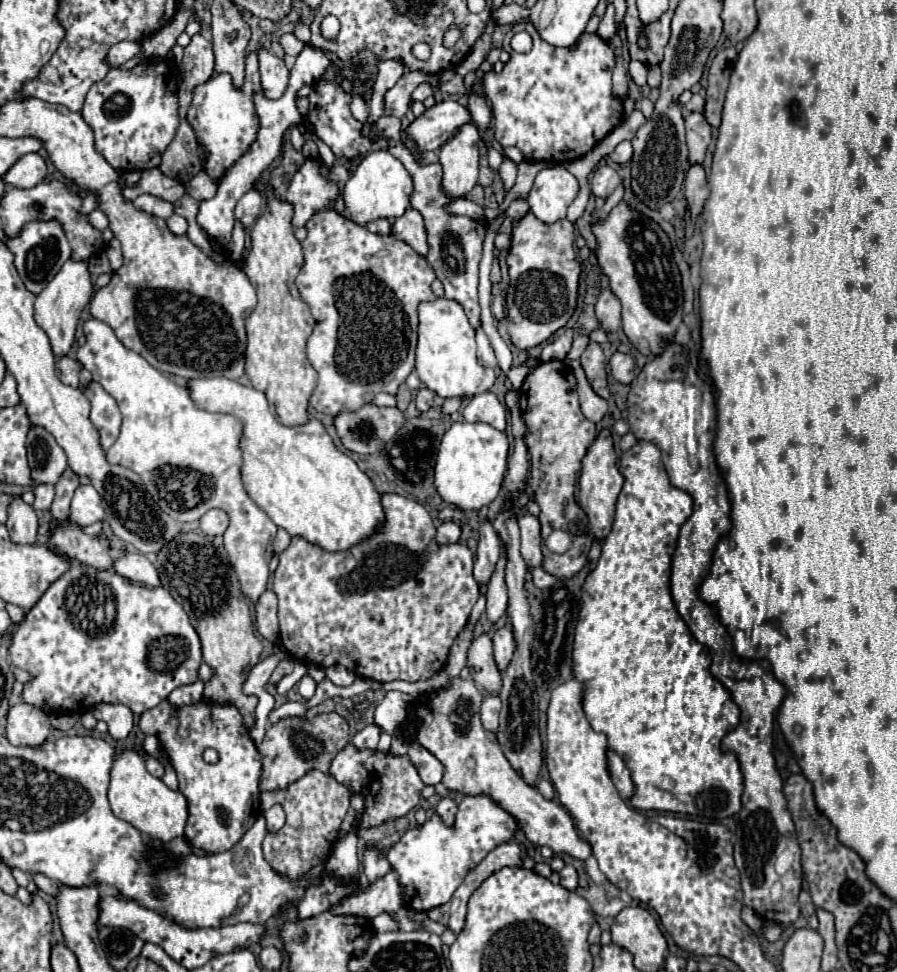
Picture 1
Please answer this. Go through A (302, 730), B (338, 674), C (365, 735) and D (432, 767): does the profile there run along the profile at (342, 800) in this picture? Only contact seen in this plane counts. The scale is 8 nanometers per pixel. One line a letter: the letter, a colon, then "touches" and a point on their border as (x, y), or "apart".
A: touches (296, 779)
B: apart
C: apart
D: apart

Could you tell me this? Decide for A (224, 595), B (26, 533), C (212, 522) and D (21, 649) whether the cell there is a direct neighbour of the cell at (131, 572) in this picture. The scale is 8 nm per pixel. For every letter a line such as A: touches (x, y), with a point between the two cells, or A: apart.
A: touches (157, 572)
B: apart
C: apart
D: touches (133, 582)

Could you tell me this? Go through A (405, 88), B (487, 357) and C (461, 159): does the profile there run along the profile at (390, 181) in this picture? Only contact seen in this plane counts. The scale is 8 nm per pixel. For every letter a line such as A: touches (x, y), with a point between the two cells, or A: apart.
A: apart
B: touches (409, 173)
C: apart

